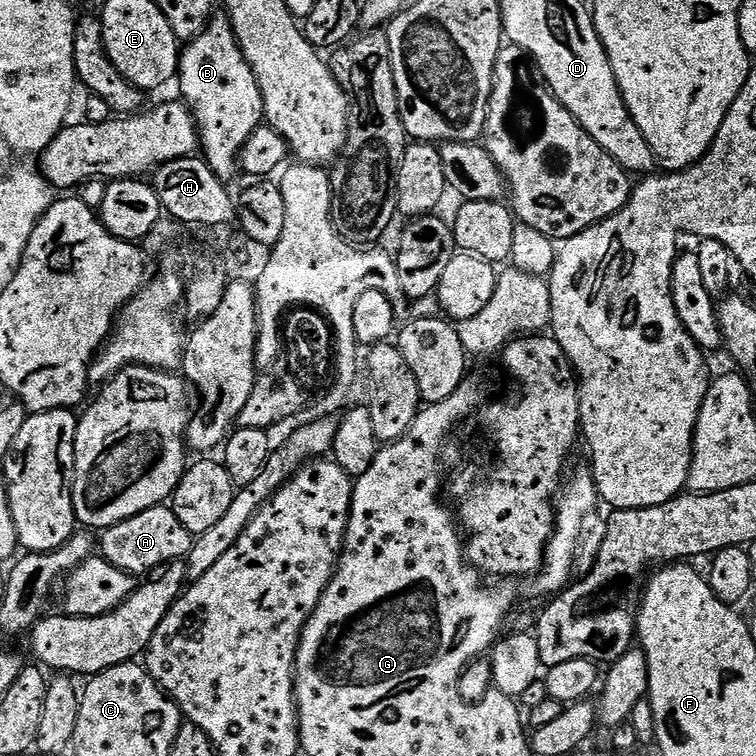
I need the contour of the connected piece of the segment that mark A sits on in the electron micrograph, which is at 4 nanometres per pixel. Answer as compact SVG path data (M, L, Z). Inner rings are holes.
M157 506L150 510L142 510L142 514L134 514L134 518L126 518L118 522L113 528L103 529L98 548L104 559L118 566L123 572L141 574L151 568L163 569L174 560L184 560L188 551L192 549L193 533L178 522L171 507Z

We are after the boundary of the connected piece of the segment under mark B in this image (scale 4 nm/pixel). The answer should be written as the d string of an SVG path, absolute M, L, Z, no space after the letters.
M213 15L202 34L183 45L179 80L179 95L196 119L202 159L220 180L232 182L235 176L241 175L240 151L246 146L246 138L250 138L264 120L264 103L262 90L258 90L258 78L254 78L254 70L242 54L227 15Z

